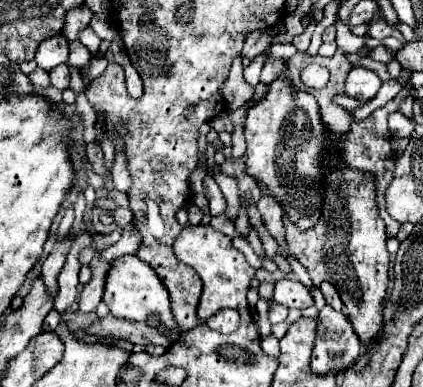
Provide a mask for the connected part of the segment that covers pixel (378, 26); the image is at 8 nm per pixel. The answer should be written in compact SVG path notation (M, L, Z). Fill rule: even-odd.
M380 17L370 21L370 29L368 29L370 37L374 39L386 39L386 37L396 37L400 43L404 43L404 35L400 31L394 31L388 23L384 23Z

